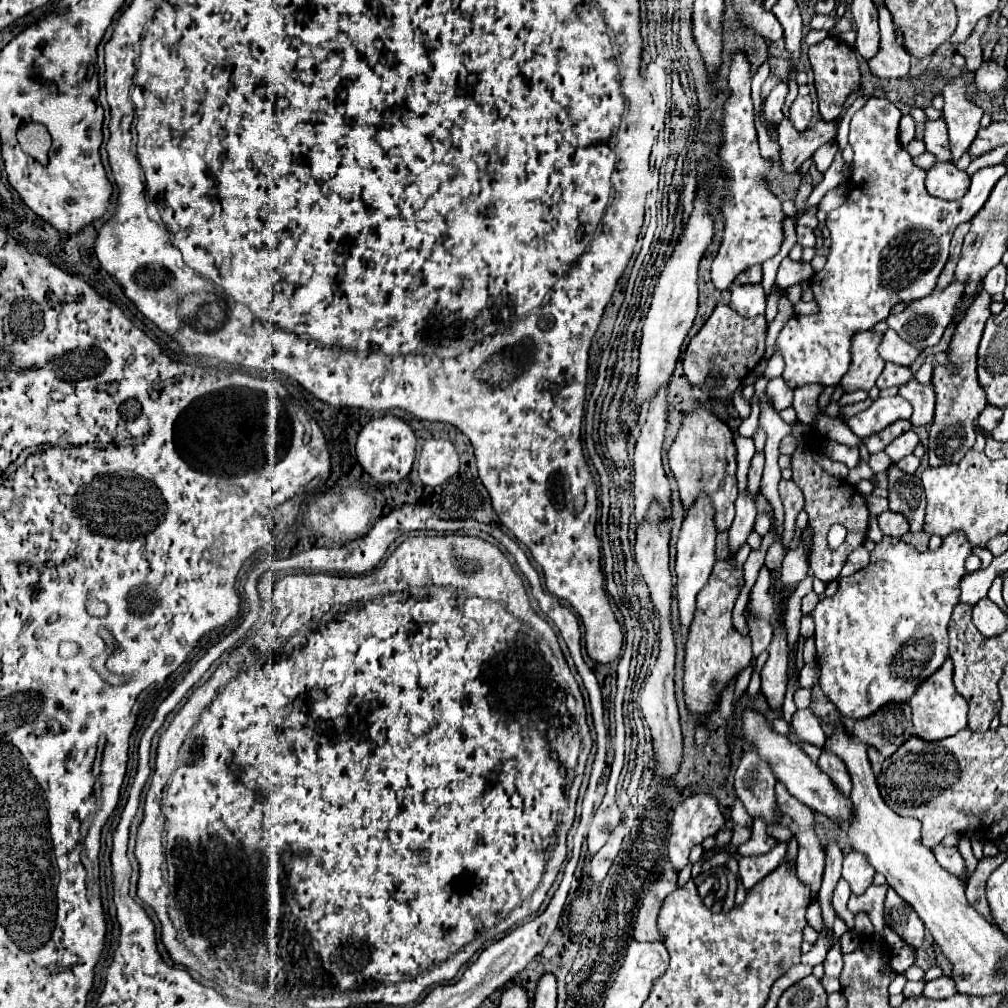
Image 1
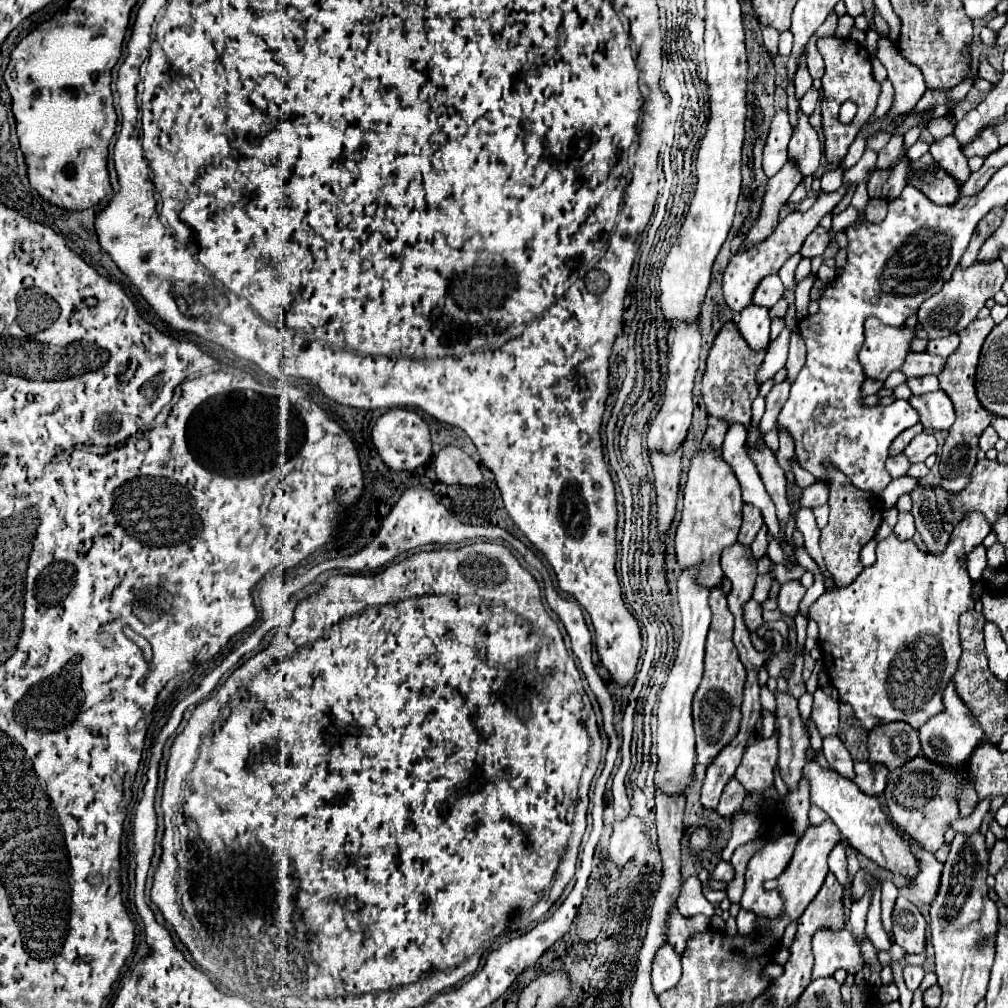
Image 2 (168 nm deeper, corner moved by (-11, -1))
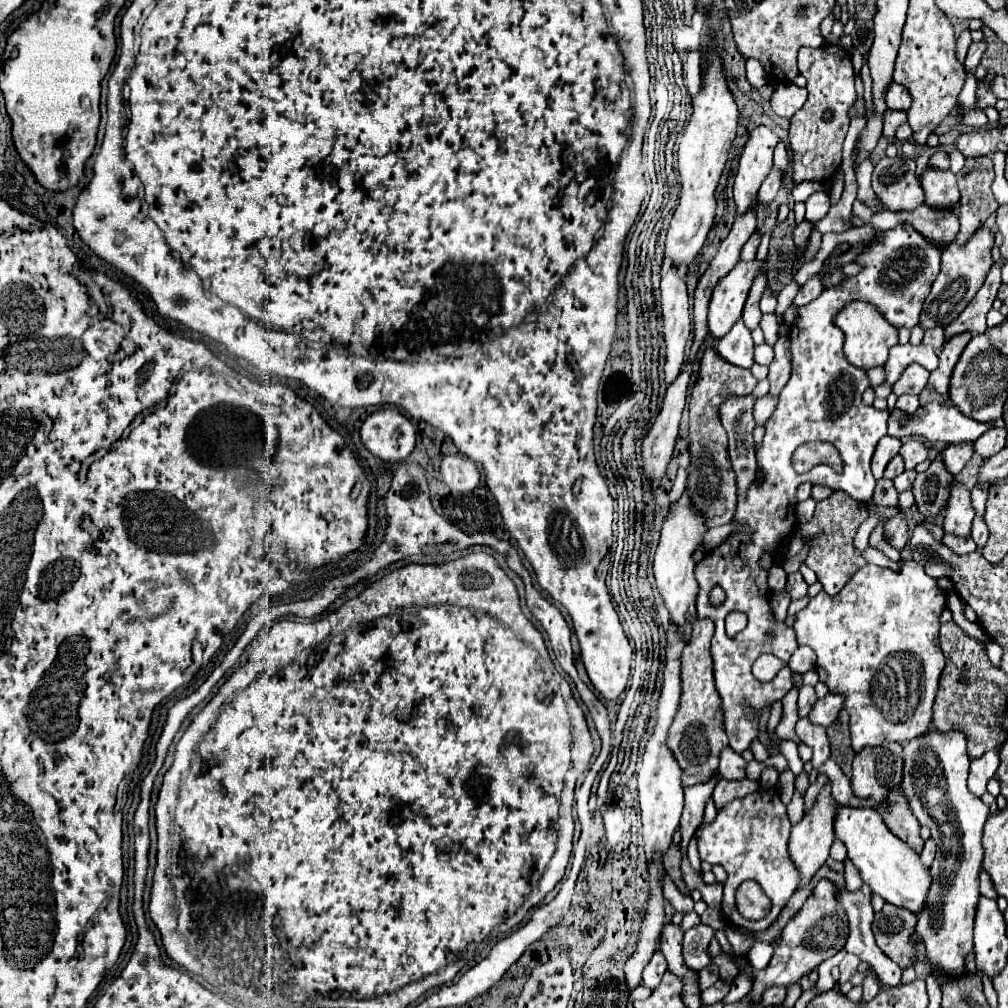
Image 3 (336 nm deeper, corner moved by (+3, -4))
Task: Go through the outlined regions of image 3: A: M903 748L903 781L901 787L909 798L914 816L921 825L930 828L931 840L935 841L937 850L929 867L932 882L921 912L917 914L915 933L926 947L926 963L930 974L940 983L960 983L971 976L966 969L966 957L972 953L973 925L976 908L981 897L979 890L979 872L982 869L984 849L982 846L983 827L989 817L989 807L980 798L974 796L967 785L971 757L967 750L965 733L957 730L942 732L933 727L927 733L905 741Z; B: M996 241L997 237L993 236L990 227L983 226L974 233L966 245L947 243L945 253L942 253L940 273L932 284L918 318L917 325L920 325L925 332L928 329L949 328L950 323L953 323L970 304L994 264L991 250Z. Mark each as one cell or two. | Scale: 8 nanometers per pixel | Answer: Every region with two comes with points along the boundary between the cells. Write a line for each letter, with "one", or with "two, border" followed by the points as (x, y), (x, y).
A: one
B: one

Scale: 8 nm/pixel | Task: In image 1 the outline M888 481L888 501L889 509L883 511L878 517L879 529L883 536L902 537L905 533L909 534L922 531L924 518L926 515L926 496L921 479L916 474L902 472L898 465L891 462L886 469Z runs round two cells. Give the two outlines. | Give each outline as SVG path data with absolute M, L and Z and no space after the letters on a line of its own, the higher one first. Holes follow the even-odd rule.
M891 462L886 469L889 509L907 517L910 531L922 531L926 515L926 496L921 479L916 474L902 472Z
M887 509L877 517L877 521L879 522L879 529L883 532L883 536L900 538L905 533L909 534L909 521L903 513Z

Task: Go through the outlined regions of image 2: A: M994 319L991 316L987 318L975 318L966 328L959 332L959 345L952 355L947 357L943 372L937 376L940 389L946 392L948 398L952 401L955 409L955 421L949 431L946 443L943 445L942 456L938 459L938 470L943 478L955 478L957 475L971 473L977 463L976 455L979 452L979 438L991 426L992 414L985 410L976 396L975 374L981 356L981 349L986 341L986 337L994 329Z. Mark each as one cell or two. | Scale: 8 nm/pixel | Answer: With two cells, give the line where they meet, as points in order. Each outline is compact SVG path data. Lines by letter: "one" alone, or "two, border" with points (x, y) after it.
A: one

